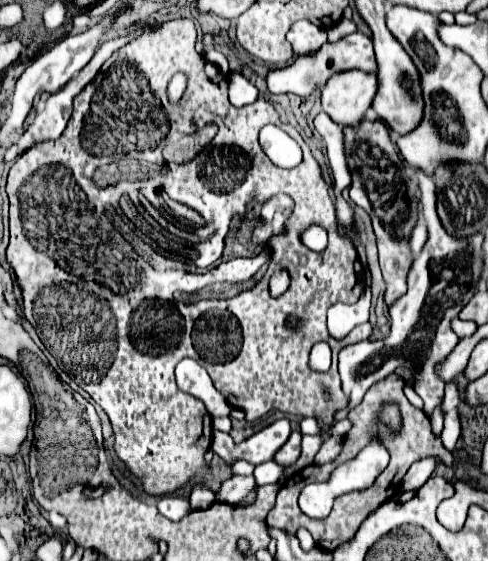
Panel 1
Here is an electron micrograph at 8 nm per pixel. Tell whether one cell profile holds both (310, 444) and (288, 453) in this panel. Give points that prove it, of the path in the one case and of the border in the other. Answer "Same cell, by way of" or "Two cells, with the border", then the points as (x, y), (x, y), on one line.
Two cells, with the border (284, 467), (290, 467), (298, 459), (300, 453), (300, 442), (303, 435)

